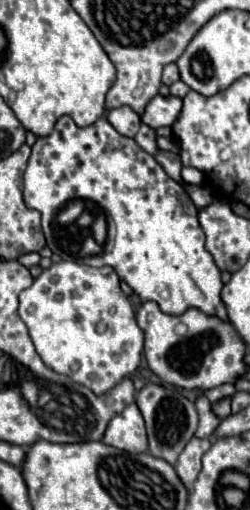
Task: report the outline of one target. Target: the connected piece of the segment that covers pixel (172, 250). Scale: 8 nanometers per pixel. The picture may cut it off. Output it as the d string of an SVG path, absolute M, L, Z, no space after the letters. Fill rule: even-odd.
M64 115L56 123L54 131L48 137L38 137L32 145L32 155L28 159L28 167L24 171L24 203L30 209L36 209L42 213L42 229L46 235L46 245L52 249L52 253L60 255L66 261L78 261L92 267L110 265L118 271L120 279L126 281L132 291L140 297L140 301L156 301L160 309L168 315L180 315L188 307L196 307L208 315L216 315L220 319L226 317L224 303L220 299L222 291L222 279L220 271L212 259L212 255L204 247L204 233L198 225L198 209L192 203L186 189L170 179L162 165L144 149L136 145L134 139L120 135L106 117L100 117L90 127L76 127L76 123ZM68 201L94 201L98 207L106 211L116 223L116 237L110 251L102 251L96 255L82 255L82 245L86 241L86 235L82 229L68 229L60 227L54 221L54 215L60 207L64 207Z

